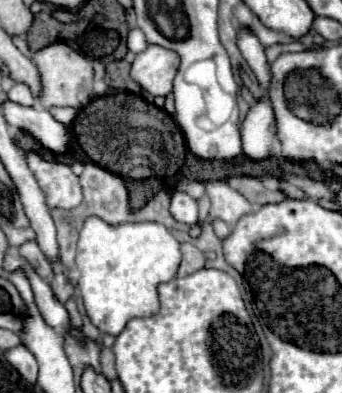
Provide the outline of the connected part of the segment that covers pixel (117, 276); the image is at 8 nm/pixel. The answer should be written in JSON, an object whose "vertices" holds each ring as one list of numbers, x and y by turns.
{"vertices":[[88,218,84,222,84,228,80,230,78,252,76,252,76,268,80,272,78,288,92,324,102,334,118,336,132,318,154,316,160,308,156,288,160,282,170,282,176,276,178,266,180,266,180,244,172,236,172,232,162,224,138,222,138,224,110,226,100,218]]}

